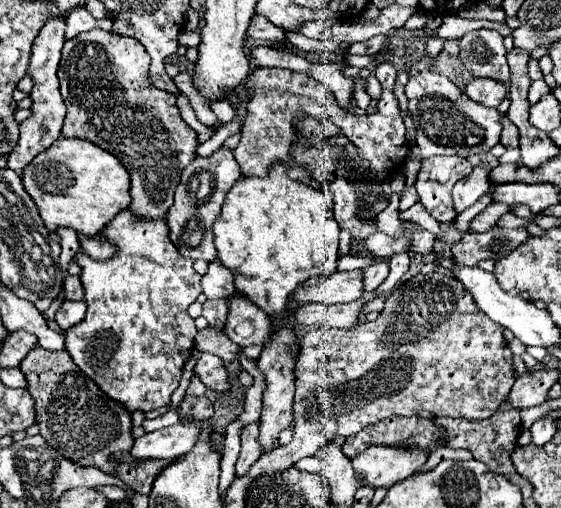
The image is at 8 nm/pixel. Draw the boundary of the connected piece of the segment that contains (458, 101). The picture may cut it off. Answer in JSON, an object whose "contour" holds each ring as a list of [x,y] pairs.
{"contour":[[[428,70],[418,72],[408,80],[404,92],[410,102],[408,114],[412,116],[416,128],[416,146],[410,148],[410,156],[424,160],[434,154],[460,154],[460,150],[490,150],[498,144],[502,132],[500,118],[504,118],[504,114],[496,108],[476,104],[446,76]]]}

